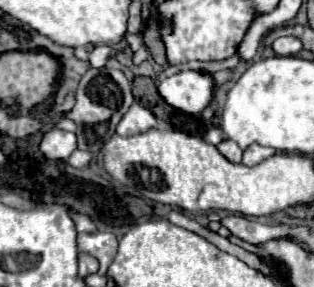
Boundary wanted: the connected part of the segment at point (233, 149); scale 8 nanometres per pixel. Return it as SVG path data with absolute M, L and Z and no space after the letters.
M224 139L222 143L218 143L218 151L232 163L240 163L242 159L242 149L232 139Z

